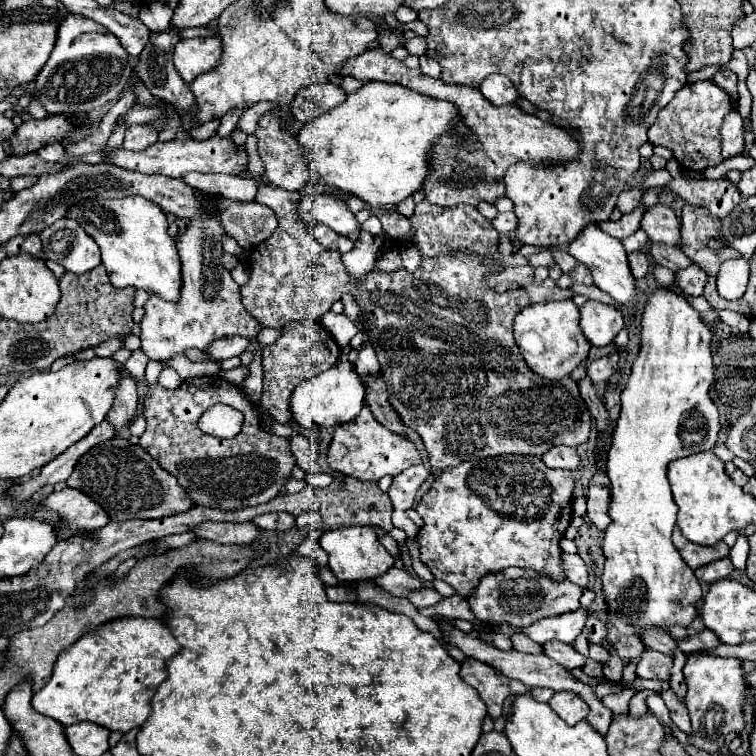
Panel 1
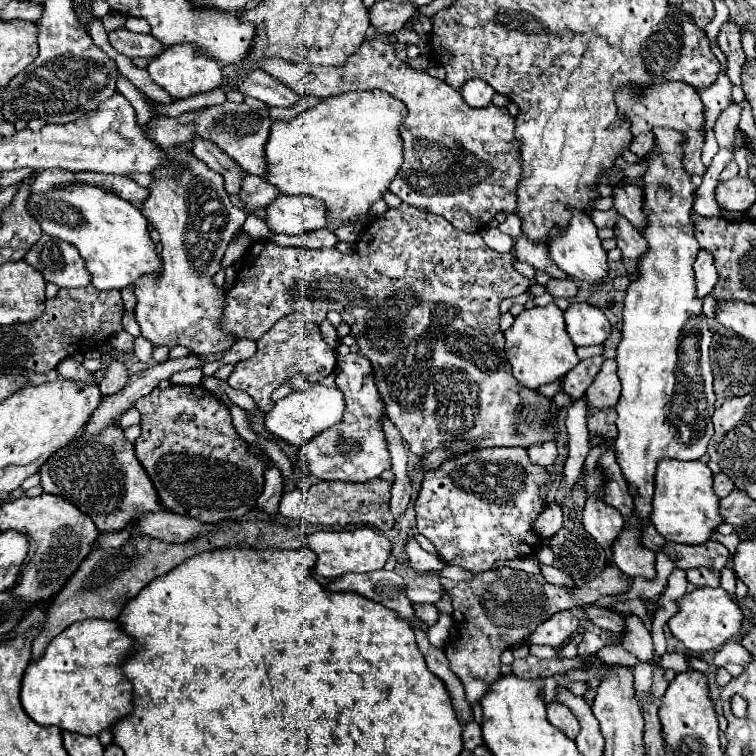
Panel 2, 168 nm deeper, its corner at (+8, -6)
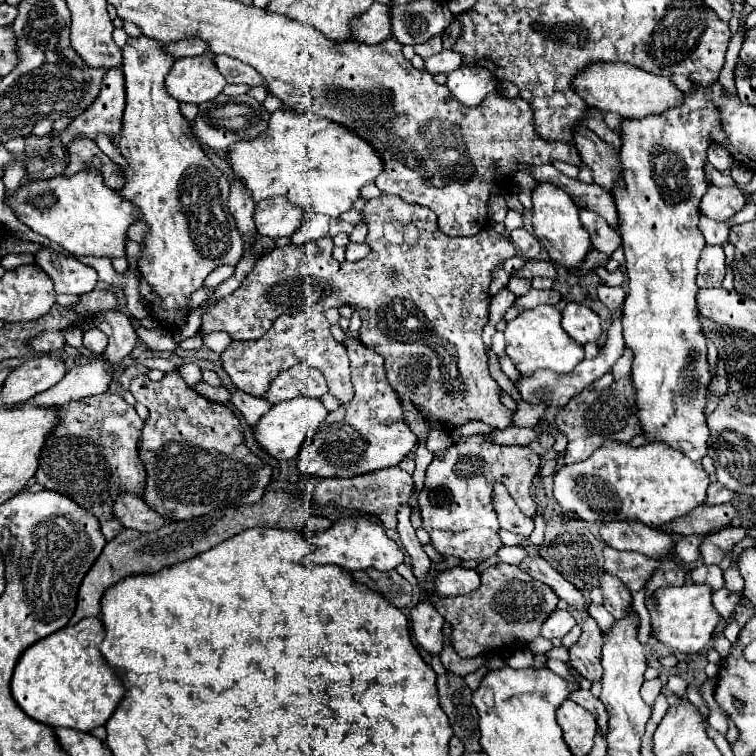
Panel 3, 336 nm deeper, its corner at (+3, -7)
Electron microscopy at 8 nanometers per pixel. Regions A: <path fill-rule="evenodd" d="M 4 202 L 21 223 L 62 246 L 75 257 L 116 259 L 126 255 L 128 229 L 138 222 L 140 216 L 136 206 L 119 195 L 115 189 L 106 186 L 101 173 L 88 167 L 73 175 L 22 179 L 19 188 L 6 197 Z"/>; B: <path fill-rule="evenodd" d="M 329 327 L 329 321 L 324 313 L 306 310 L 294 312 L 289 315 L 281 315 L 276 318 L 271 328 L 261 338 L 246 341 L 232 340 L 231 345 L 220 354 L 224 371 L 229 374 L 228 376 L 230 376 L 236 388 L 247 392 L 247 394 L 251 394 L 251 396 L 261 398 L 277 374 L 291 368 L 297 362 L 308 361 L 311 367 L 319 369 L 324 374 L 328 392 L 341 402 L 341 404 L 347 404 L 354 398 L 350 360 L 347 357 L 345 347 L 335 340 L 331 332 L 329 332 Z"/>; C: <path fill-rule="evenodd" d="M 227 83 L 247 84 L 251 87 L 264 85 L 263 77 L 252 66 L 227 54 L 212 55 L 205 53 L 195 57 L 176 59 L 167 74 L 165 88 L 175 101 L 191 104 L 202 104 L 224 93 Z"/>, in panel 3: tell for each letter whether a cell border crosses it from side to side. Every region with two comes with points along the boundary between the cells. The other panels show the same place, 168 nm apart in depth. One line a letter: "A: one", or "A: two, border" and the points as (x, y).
A: one
B: one
C: two, border (211, 56), (211, 61), (215, 68), (227, 82)

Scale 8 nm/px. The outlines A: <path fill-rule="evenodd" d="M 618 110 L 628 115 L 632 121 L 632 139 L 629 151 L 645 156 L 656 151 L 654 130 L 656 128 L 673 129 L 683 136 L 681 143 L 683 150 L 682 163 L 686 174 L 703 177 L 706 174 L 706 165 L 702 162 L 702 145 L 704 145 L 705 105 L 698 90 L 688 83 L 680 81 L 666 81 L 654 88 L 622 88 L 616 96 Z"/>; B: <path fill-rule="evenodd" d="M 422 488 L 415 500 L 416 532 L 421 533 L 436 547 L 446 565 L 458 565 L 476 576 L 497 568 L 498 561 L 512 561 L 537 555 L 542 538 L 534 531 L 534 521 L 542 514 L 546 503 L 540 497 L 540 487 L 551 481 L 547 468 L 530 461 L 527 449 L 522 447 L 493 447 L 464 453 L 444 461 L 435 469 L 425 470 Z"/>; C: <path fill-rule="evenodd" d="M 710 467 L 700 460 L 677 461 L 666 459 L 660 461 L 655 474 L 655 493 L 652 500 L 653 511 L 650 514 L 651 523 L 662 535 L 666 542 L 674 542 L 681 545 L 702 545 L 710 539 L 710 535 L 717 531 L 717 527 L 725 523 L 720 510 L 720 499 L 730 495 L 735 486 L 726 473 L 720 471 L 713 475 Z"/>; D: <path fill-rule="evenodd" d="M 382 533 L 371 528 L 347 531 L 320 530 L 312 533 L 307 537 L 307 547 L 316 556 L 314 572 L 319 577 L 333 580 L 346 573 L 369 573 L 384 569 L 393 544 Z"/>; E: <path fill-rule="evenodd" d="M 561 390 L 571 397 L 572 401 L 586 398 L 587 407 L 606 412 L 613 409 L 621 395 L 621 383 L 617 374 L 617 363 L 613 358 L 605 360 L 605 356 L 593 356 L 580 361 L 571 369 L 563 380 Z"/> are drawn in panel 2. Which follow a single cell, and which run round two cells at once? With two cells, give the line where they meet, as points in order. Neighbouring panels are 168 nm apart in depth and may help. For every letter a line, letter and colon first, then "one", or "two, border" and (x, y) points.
A: one
B: one
C: two, border (713, 475), (713, 492), (721, 497)
D: one
E: two, border (605, 360), (583, 394), (584, 396)

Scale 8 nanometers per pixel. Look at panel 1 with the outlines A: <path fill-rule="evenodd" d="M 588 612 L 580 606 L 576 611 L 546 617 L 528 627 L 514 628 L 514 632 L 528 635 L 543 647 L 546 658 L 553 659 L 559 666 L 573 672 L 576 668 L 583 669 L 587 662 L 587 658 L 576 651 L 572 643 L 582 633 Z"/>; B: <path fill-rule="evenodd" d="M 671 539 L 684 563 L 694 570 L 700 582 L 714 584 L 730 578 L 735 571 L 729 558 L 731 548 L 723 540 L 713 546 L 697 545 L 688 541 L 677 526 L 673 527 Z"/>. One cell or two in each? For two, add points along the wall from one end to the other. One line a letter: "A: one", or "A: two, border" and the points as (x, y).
A: two, border (571, 644), (552, 639), (541, 645)
B: two, border (728, 557), (718, 558), (694, 570)

